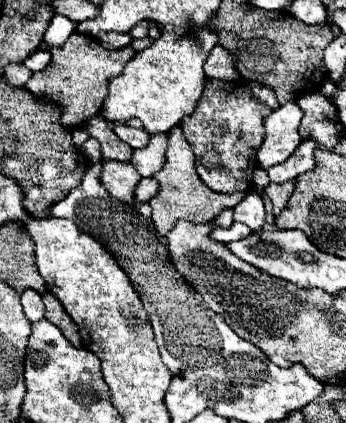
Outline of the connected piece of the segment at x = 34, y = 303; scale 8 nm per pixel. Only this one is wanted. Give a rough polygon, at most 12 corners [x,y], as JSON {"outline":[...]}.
{"outline":[[27,288],[21,306],[31,322],[43,318],[45,306],[41,294]]}

